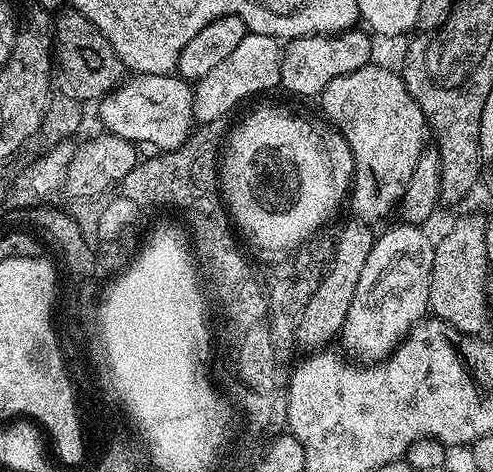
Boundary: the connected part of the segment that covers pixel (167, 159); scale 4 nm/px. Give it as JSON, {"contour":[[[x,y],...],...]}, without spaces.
{"contour":[[[214,121],[198,124],[188,139],[177,149],[162,152],[150,161],[138,160],[136,167],[127,171],[121,184],[133,201],[169,201],[169,211],[176,205],[189,205],[189,209],[213,209],[213,153],[217,153],[217,133],[221,125]]]}

